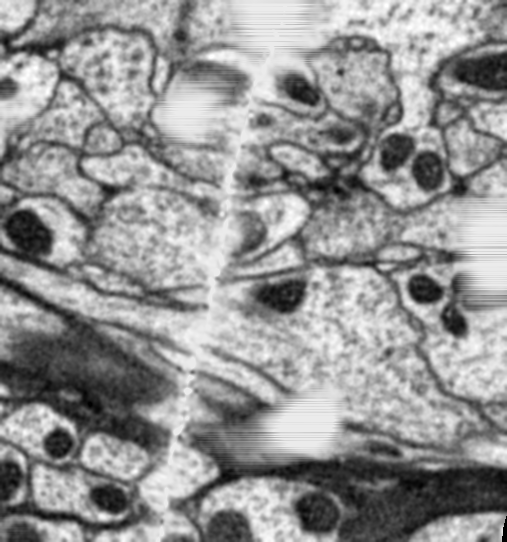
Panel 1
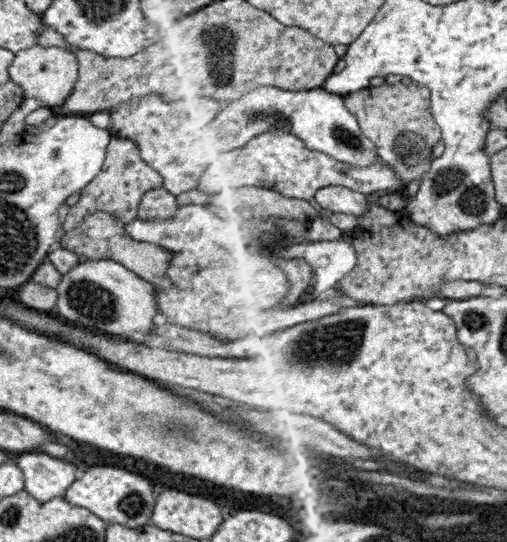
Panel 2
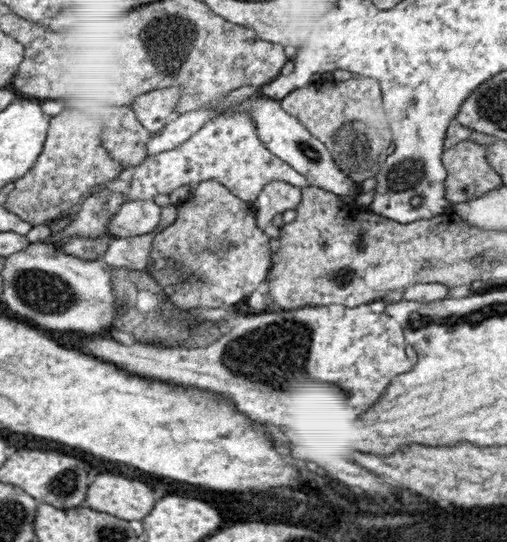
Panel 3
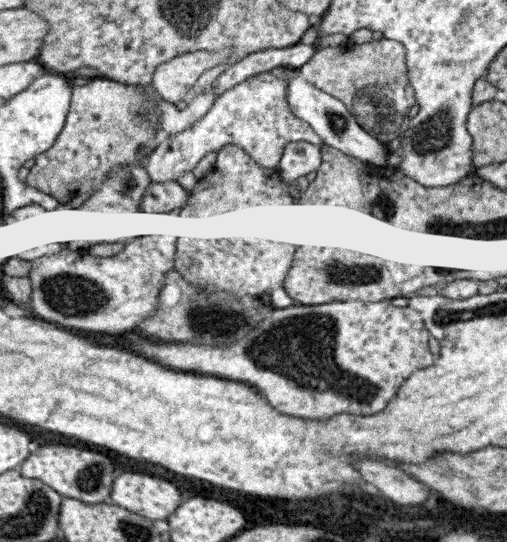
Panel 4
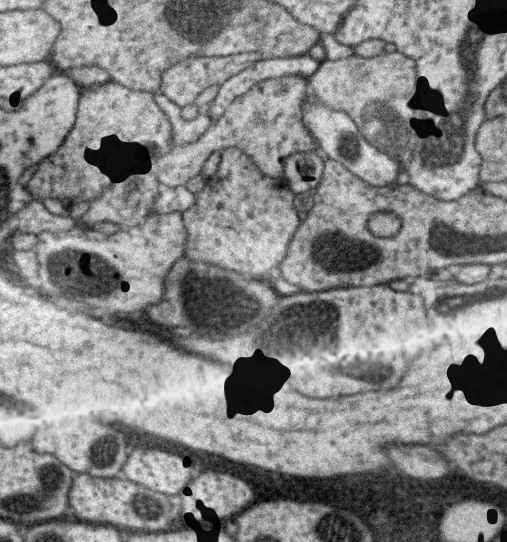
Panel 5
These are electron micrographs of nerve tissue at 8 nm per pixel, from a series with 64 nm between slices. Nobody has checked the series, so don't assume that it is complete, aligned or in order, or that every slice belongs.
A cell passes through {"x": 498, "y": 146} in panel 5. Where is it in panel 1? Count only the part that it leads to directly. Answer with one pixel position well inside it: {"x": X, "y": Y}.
{"x": 468, "y": 152}

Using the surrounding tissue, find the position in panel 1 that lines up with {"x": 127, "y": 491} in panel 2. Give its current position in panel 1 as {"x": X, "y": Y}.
{"x": 55, "y": 428}

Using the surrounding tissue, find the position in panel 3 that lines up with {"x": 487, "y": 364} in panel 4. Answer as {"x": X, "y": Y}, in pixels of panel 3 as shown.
{"x": 463, "y": 368}

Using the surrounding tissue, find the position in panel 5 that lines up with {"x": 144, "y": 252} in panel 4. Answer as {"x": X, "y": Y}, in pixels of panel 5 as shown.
{"x": 146, "y": 233}

